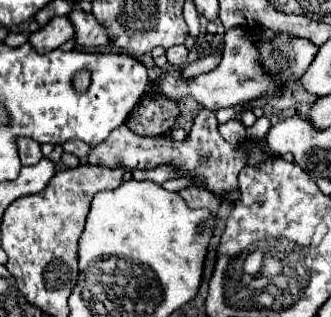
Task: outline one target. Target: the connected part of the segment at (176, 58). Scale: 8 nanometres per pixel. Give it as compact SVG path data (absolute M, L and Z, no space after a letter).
M173 45L167 49L167 61L175 67L183 67L187 63L187 55L189 55L189 49L185 45Z

